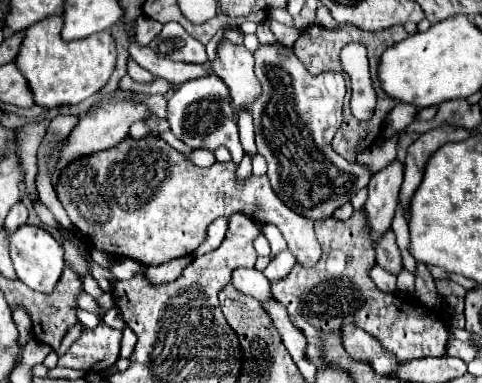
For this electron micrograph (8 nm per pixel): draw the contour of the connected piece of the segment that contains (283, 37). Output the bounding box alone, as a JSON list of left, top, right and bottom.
[269,21,301,47]

